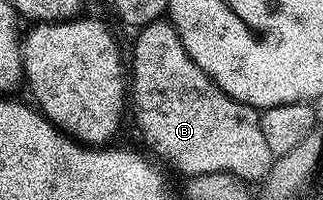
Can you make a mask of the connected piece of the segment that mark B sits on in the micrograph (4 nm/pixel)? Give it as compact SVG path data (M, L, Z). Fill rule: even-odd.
M164 19L157 20L154 24L146 24L144 28L136 33L137 41L133 44L133 72L131 68L131 112L137 115L137 128L145 135L145 144L161 160L166 160L177 172L186 172L186 177L206 176L212 172L228 172L229 175L238 178L261 178L264 177L274 162L274 154L267 150L267 142L263 139L261 129L261 112L249 104L239 102L231 98L222 88L215 83L187 54L187 50L182 46L177 31L174 30L172 23Z

